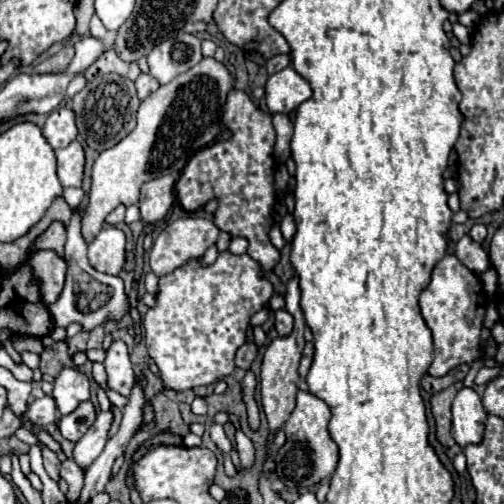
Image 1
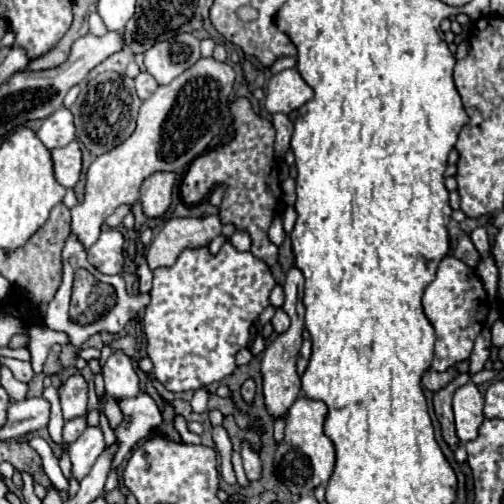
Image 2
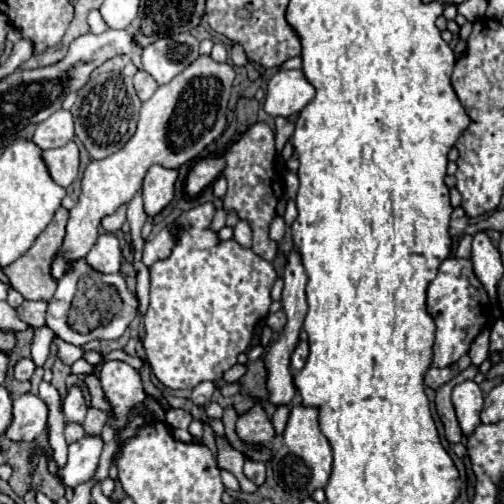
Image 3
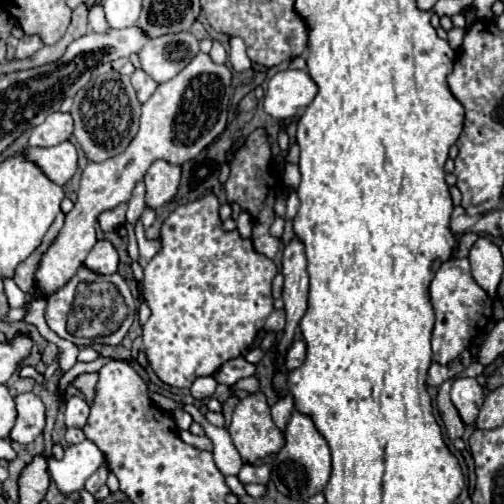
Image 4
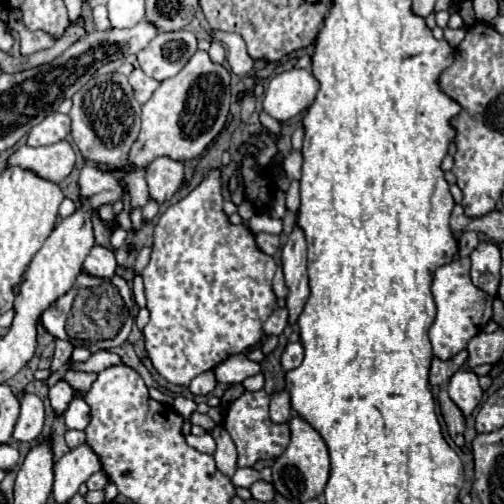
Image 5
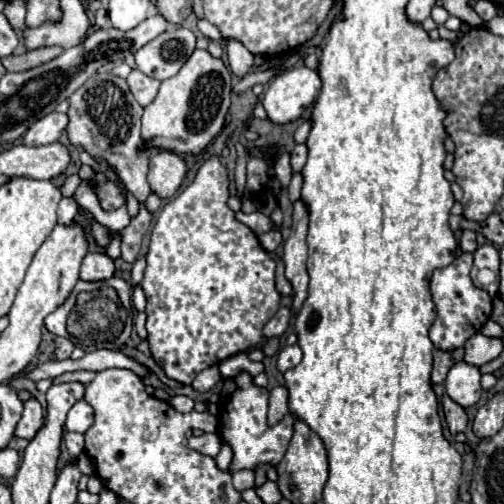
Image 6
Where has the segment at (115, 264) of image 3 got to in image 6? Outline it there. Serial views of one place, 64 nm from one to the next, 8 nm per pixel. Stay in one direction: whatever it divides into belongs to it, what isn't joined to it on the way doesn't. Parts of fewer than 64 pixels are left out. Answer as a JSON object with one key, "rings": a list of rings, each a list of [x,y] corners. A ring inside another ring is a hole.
{"rings":[[[106,252],[88,254],[80,268],[80,280],[86,280],[86,282],[108,280],[112,274],[114,274],[114,262],[106,256]]]}

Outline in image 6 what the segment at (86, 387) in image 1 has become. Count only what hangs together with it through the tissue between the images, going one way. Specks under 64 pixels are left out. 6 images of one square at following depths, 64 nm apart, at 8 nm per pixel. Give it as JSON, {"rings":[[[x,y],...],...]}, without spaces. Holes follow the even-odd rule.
{"rings":[[[80,400],[76,402],[70,412],[68,412],[68,420],[66,420],[66,430],[68,432],[80,432],[84,434],[90,426],[94,424],[94,410],[88,402]]]}

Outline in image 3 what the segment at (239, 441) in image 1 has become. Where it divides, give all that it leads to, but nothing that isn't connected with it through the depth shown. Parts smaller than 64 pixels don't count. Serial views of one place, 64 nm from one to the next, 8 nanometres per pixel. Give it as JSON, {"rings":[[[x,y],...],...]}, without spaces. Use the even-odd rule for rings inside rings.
{"rings":[[[246,458],[244,476],[246,476],[248,480],[252,480],[256,486],[262,486],[264,480],[266,480],[266,466],[264,466],[262,462],[254,462],[254,460]]]}

